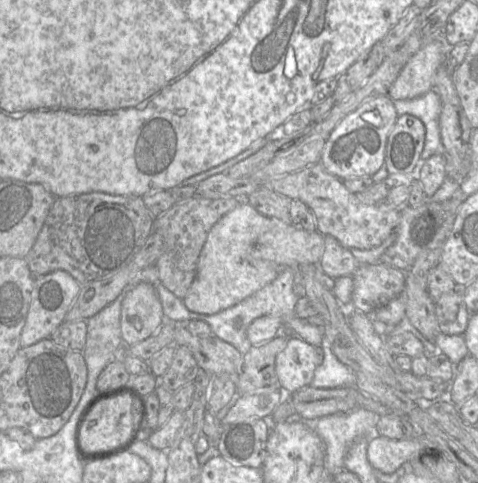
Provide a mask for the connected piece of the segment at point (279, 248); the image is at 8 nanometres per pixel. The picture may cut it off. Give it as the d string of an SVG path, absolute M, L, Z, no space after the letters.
M240 201L235 209L225 214L209 231L205 244L201 250L198 266L197 275L191 284L186 296L182 299L186 308L194 313L213 315L229 307L232 307L250 295L254 294L258 290L271 283L279 274L282 269L290 268L292 266L298 266L301 264L314 264L318 265L324 252L324 236L323 234L316 231L306 231L300 226L294 224L287 224L281 220L273 217L268 217L260 214L255 210L247 201Z

